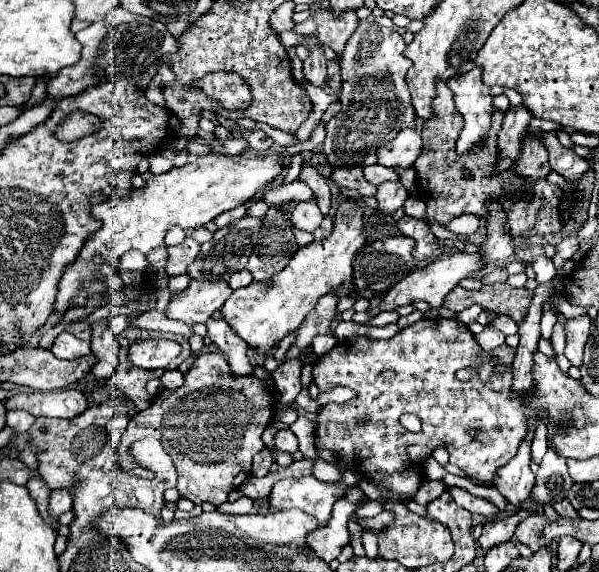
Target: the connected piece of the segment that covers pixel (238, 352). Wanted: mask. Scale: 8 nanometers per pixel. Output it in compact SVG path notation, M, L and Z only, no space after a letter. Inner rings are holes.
M209 319L207 329L209 329L209 339L225 353L225 359L229 361L231 373L239 375L239 377L251 375L253 367L247 359L249 347L245 345L245 341L241 341L223 319Z

